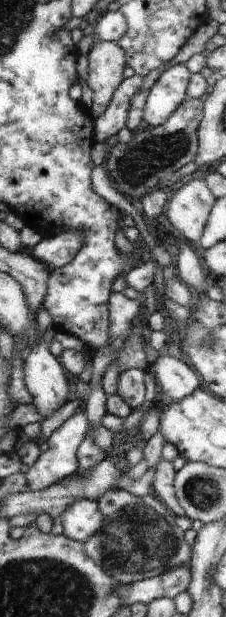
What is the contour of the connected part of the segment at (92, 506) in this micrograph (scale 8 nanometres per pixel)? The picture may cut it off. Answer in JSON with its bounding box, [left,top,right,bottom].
[62,499,103,543]

